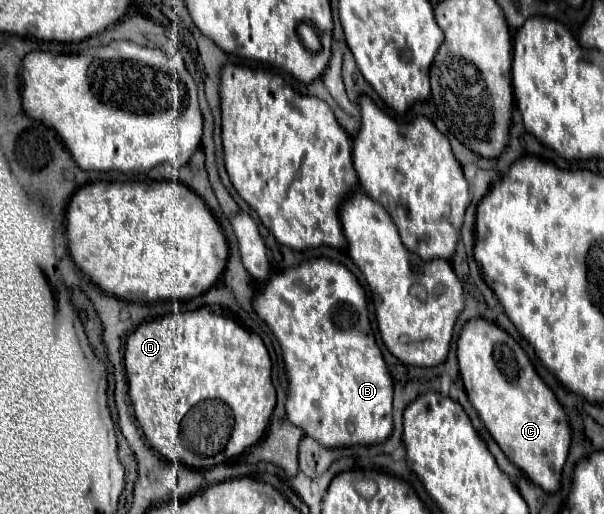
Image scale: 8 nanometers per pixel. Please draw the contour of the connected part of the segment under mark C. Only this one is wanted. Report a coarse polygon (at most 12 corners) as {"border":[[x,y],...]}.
{"border":[[472,319],[466,393],[502,453],[560,489],[570,423],[524,349]]}

